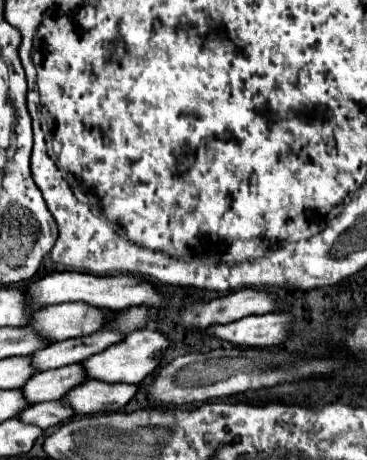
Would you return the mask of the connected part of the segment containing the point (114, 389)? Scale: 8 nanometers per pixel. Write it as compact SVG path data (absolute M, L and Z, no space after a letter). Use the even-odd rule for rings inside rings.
M86 380L84 384L72 388L62 402L70 404L76 414L100 414L116 412L124 408L138 392L134 384L106 384L100 380Z

